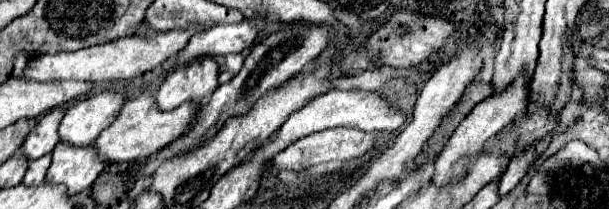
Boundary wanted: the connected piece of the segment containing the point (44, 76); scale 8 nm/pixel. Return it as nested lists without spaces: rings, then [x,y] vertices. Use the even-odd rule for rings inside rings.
[[[201,27],[173,29],[173,31],[151,35],[147,39],[123,37],[123,39],[117,39],[113,43],[85,47],[85,49],[79,49],[73,53],[39,55],[39,57],[33,57],[31,61],[27,61],[27,67],[21,75],[21,79],[39,81],[39,83],[47,83],[47,81],[55,81],[55,79],[79,79],[79,81],[93,81],[93,83],[117,81],[117,79],[129,81],[129,79],[135,79],[147,71],[155,69],[163,61],[167,61],[171,55],[175,55],[179,49],[183,49],[183,45],[187,45],[191,35],[197,31],[201,31]]]

